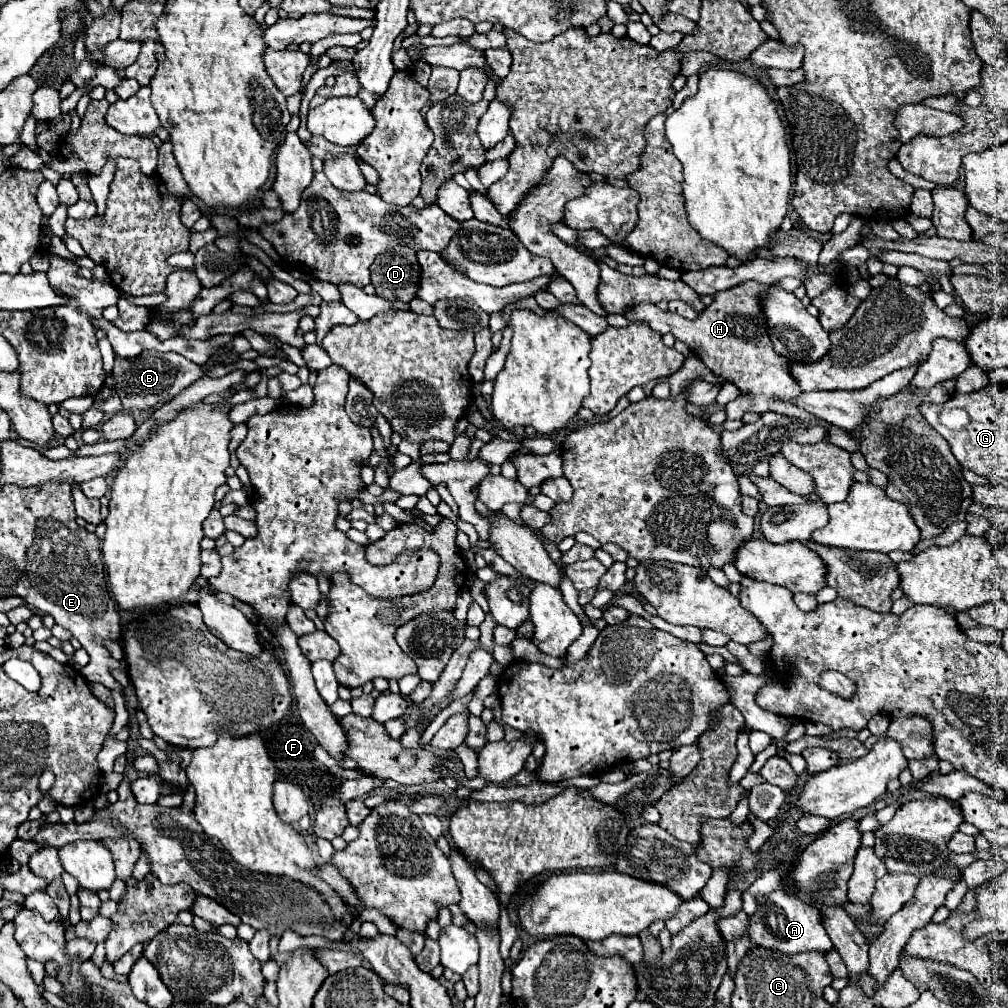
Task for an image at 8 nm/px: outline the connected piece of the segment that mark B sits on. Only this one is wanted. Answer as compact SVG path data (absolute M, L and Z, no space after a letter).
M144 350L136 358L116 358L114 360L114 386L112 390L120 396L124 412L144 412L154 410L170 402L178 392L188 388L198 378L206 376L206 368L190 362L176 352L156 352Z

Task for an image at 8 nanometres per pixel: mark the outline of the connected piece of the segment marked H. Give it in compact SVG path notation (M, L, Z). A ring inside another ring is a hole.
M744 282L742 286L734 286L730 290L718 292L714 296L714 302L696 320L686 320L678 314L664 312L658 306L646 304L646 302L632 306L628 312L624 312L624 316L630 322L646 322L652 330L660 334L672 332L678 340L686 342L692 348L692 352L700 360L704 360L704 364L716 376L722 376L728 382L736 382L740 390L754 394L754 398L736 398L736 402L728 402L726 406L728 420L740 420L746 412L762 414L766 410L774 410L792 418L806 418L806 422L824 424L826 430L830 432L828 440L832 444L848 452L856 452L858 442L854 442L854 438L846 434L842 428L830 426L818 420L816 416L806 414L806 410L798 410L796 406L790 406L790 398L794 398L794 394L800 394L800 392L798 392L798 384L790 378L788 360L772 350L772 342L764 326L764 316L760 310L760 294L764 294L768 288L770 286L762 286L758 282ZM774 398L778 398L778 402L774 402Z

